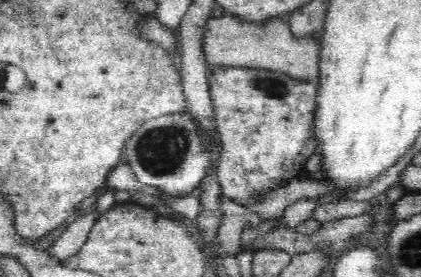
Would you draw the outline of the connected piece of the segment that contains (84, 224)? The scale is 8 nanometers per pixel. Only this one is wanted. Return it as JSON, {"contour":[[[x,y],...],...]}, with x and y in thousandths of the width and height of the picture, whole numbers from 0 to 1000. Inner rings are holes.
{"contour":[[[230,751],[223,762],[209,758],[195,769],[188,787],[178,783],[178,798],[164,812],[159,834],[147,841],[135,870],[112,895],[112,906],[119,906],[143,942],[188,913],[192,888],[207,866],[216,827],[221,827],[240,776],[242,762]]]}

